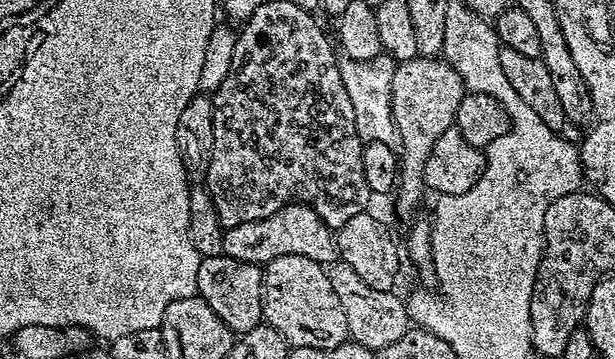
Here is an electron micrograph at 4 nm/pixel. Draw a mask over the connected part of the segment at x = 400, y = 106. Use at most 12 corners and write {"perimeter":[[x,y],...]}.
{"perimeter":[[445,59],[394,69],[401,160],[393,200],[419,215],[424,166],[466,83]]}

